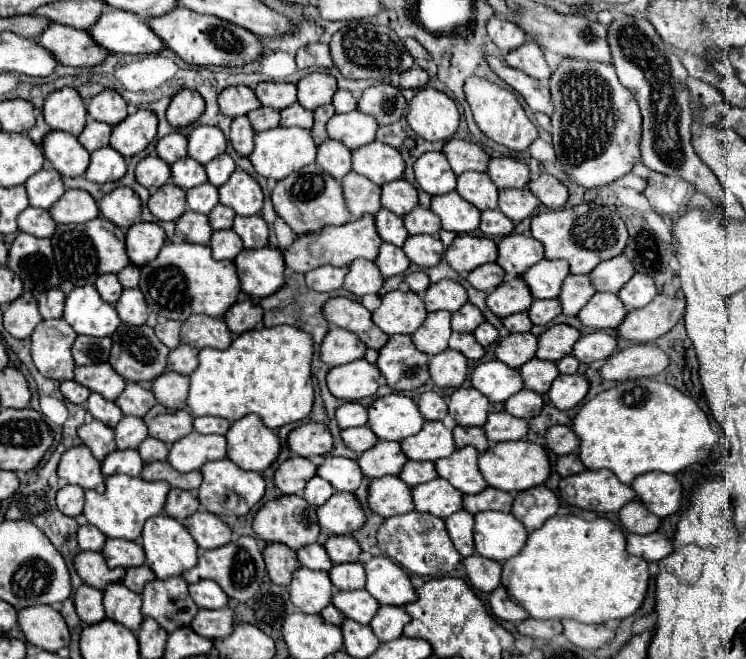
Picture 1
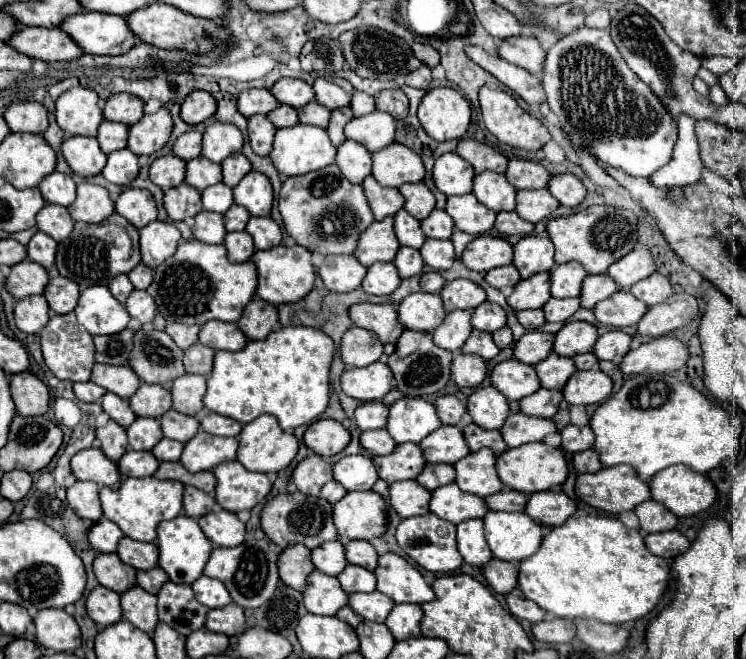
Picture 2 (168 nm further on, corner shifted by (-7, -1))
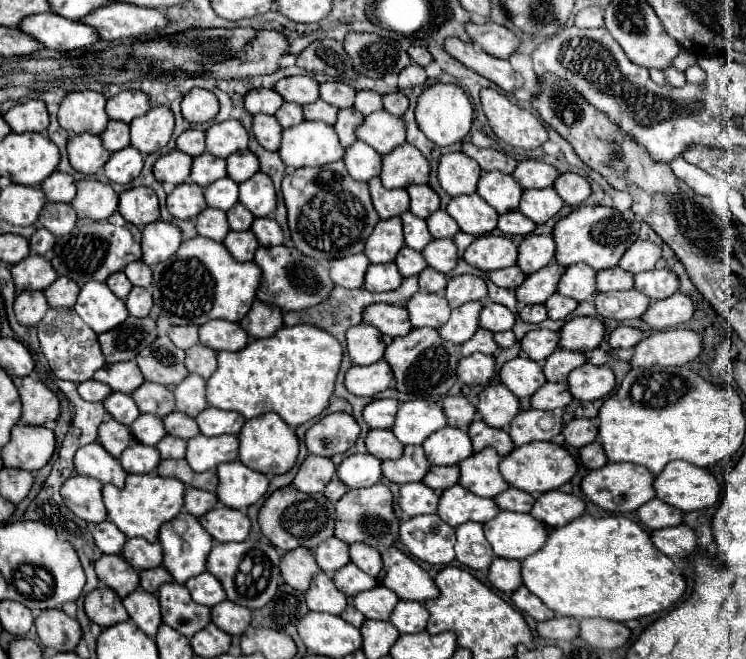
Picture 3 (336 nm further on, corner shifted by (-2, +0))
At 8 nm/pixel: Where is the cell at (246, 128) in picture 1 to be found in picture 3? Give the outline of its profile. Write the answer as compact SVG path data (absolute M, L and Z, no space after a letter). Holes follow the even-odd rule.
M258 114L254 116L252 122L252 130L258 138L258 142L266 148L266 150L278 150L280 142L282 142L282 126L274 116L268 114Z

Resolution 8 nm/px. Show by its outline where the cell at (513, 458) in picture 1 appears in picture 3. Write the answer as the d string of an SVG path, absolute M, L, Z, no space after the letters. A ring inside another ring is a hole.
M530 442L526 446L514 448L508 456L504 456L500 462L500 472L510 486L530 494L544 494L550 490L558 490L562 484L570 482L578 472L578 462L566 448L554 442Z

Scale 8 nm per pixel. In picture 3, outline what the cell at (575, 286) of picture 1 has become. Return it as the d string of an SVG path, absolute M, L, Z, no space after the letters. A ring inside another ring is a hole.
M616 266L614 270L600 270L598 272L598 290L600 292L610 292L612 288L616 290L630 290L634 288L634 276Z

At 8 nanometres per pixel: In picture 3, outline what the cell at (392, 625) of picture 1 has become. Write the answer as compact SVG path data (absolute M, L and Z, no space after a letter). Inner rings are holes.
M400 600L390 616L390 622L398 628L400 634L414 634L414 632L426 630L428 618L430 618L430 614L422 602Z

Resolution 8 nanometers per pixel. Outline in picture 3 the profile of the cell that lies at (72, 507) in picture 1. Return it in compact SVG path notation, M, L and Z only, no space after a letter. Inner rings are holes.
M72 476L60 490L66 506L86 522L104 522L106 506L102 502L102 482L90 476Z

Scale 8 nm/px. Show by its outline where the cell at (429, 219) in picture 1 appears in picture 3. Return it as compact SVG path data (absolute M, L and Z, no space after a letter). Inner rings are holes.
M436 210L426 222L428 222L430 234L434 238L454 238L454 234L460 230L456 220L450 218L450 214L446 210Z

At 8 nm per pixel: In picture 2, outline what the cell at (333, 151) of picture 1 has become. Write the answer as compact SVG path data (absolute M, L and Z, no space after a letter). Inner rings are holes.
M345 141L337 147L335 165L351 183L361 183L371 173L371 153L355 141Z

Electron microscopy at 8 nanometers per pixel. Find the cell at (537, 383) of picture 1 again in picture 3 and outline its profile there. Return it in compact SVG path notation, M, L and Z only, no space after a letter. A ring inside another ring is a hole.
M558 348L550 358L544 360L544 376L548 382L566 382L568 374L582 364L586 364L586 356L582 352Z

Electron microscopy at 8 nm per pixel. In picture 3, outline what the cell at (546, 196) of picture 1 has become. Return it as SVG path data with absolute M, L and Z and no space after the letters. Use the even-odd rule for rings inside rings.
M572 172L560 174L558 180L554 182L554 188L560 194L560 198L570 206L580 206L592 194L590 182L584 176Z

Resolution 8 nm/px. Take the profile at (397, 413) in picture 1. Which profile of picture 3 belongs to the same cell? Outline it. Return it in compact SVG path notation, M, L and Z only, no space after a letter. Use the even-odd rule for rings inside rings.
M418 398L400 404L392 432L406 446L422 444L432 432L444 428L446 424L448 420L444 416L444 410L436 402Z

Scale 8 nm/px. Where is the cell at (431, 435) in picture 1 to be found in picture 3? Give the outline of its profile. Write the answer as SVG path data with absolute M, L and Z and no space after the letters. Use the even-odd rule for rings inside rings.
M452 426L430 434L430 438L426 438L422 446L428 462L436 466L454 466L472 454L472 442L468 432Z

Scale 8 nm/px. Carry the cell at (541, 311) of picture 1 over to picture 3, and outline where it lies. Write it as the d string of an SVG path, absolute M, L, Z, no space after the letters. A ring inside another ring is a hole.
M552 294L550 300L546 300L546 308L548 308L548 318L552 320L564 320L568 318L574 310L576 310L578 302L568 298L568 296L562 296L562 294Z

